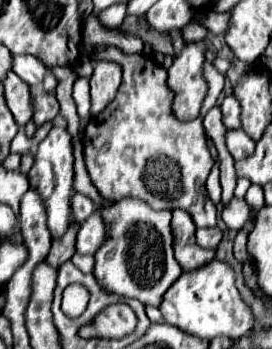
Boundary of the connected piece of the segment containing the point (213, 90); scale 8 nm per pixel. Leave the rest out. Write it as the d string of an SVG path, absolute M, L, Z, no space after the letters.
M210 61L206 63L206 81L208 81L208 95L206 95L206 101L202 105L200 115L206 115L216 105L220 91L222 91L222 73L218 73L216 67L212 67Z

